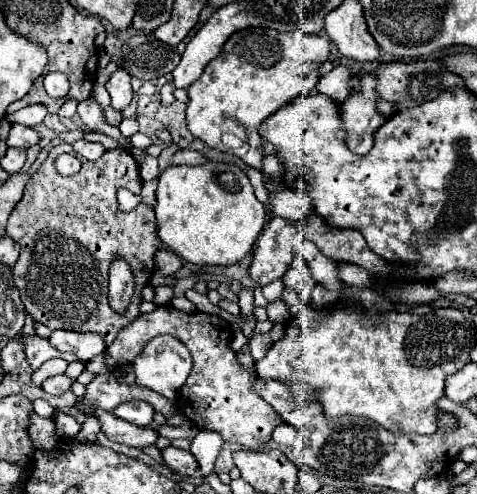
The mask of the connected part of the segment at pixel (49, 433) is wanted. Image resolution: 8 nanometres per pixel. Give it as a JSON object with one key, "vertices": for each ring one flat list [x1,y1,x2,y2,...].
{"vertices":[[30,414,30,438,40,450,54,450,58,446,56,428,50,418,40,418,38,414]]}

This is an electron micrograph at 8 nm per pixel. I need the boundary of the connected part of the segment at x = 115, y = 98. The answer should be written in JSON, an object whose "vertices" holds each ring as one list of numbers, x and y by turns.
{"vertices":[[118,68,116,72,110,74,110,78,106,80,106,90,112,98,112,108,116,110,124,110,126,104,130,104,132,100,132,86,130,86,130,76]]}

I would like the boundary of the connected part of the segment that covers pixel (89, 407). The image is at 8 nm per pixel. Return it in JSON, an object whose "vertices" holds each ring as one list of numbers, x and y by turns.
{"vertices":[[80,398,76,402,80,406,80,418,86,416,94,416,98,418,102,432,112,440,112,442,120,442,126,446,136,446,136,448,144,448,144,446,152,446,158,440,158,432,152,428,140,428,136,424,130,424,126,420,118,420,112,412,98,408,94,402]]}

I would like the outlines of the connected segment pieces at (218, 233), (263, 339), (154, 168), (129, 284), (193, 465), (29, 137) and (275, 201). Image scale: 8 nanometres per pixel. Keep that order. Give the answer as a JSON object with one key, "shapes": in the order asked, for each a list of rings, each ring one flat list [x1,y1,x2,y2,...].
{"shapes":[[[206,162,202,166,168,166,156,188,158,236,190,264,228,266,252,252,264,224,264,206,254,196,248,176,238,166]],[[252,334,248,346,250,346,250,352,252,352,252,358,254,360,260,360,263,358,269,348,272,346,273,342,269,334]],[[147,156,140,164,140,176,143,181,150,181,155,179,160,171,158,168,158,160,155,157]],[[114,260,109,267,108,302,117,313,124,313,134,294,135,283,130,266,122,260]],[[168,446,166,450,162,450,162,458,170,470,174,470,176,474,182,474,182,476,192,476,198,470,196,458,192,456,192,452,186,452,186,450]],[[14,124,10,128,8,140,6,140,8,146,16,146,16,148,30,148,30,146,36,146,38,142,40,142,40,134,32,128,26,128,20,124]],[[290,188,278,192,276,196,270,196,270,204,272,216,284,216,292,222,300,222,312,213,310,196,306,196,306,192,296,192]]]}

